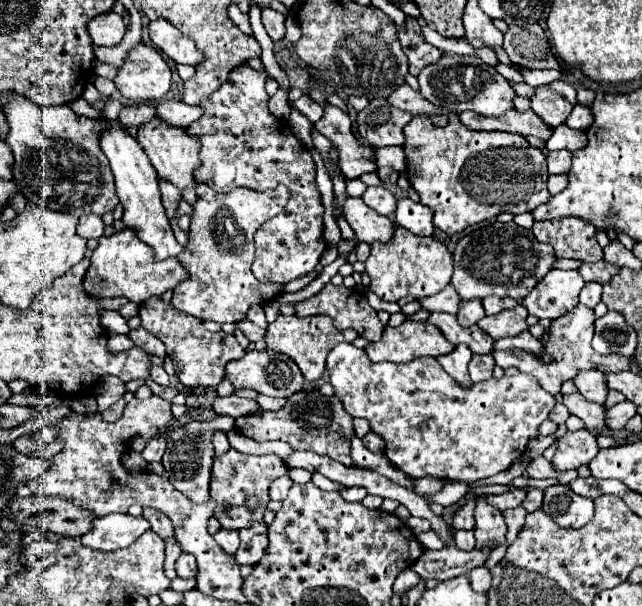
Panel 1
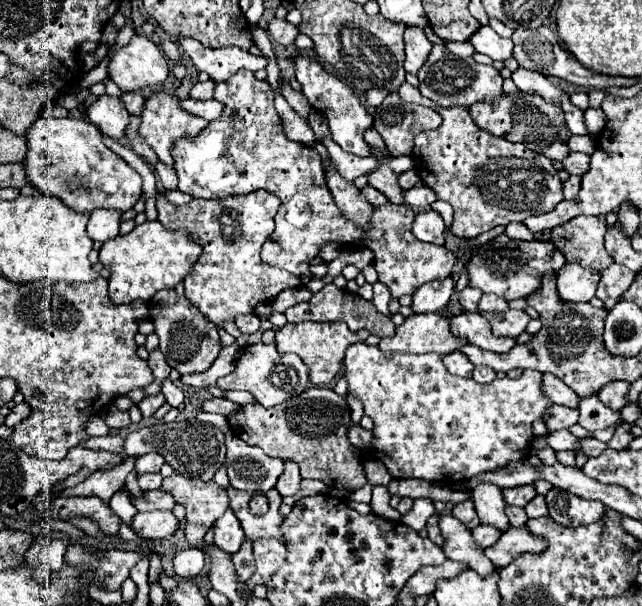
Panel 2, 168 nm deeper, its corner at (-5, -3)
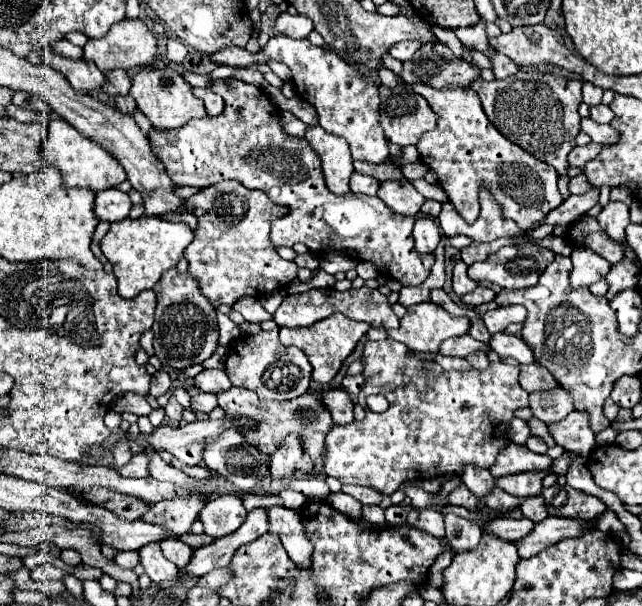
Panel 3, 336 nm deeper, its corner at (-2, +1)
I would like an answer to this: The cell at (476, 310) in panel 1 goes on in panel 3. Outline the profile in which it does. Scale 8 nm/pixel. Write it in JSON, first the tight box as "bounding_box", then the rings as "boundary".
{"bounding_box":[453,260,477,296],"boundary":[[[459,260],[453,266],[453,292],[457,296],[463,296],[463,294],[471,292],[473,288],[477,288],[477,282],[467,276],[467,264],[463,260]]]}

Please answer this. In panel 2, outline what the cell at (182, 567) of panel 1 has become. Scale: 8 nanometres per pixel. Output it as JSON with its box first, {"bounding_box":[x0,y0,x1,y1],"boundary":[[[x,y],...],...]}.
{"bounding_box":[174,548,204,578],"boundary":[[[186,548],[174,556],[174,572],[182,578],[196,578],[204,568],[204,552],[198,548]]]}

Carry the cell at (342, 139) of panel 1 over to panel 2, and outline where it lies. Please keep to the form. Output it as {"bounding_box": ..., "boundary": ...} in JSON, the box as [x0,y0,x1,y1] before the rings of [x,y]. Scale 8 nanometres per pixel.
{"bounding_box":[368,148,412,204],"boundary":[[[372,148],[370,150],[372,156],[376,156],[380,160],[378,168],[374,168],[372,172],[368,172],[368,184],[374,186],[376,190],[380,190],[382,194],[386,194],[394,204],[402,202],[402,188],[398,186],[398,174],[404,170],[410,170],[412,158],[410,156],[390,156],[388,150],[378,150]]]}

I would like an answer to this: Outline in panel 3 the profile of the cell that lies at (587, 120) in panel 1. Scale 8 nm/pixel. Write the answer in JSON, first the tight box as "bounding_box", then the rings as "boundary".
{"bounding_box":[591,104,613,124],"boundary":[[[599,104],[599,106],[593,106],[591,108],[591,120],[599,122],[599,124],[609,124],[613,120],[613,112],[609,106],[605,104]]]}

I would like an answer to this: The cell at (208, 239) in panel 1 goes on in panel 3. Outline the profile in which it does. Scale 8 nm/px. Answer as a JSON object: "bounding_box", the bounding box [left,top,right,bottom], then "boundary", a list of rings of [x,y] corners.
{"bounding_box":[185,180,297,308],"boundary":[[[223,180],[199,190],[185,204],[195,204],[199,220],[191,248],[185,248],[189,272],[199,280],[201,292],[215,308],[221,304],[233,306],[243,296],[267,296],[285,288],[297,276],[297,264],[283,260],[269,240],[271,222],[279,216],[279,210],[265,192],[247,190],[241,194],[235,180]]]}

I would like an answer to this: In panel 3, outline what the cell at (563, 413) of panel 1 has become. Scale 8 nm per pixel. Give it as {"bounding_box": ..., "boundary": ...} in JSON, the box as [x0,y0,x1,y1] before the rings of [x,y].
{"bounding_box":[529,386,575,424],"boundary":[[[561,386],[547,392],[529,394],[529,408],[533,410],[533,416],[543,420],[545,424],[563,420],[567,414],[575,410],[571,394]]]}

